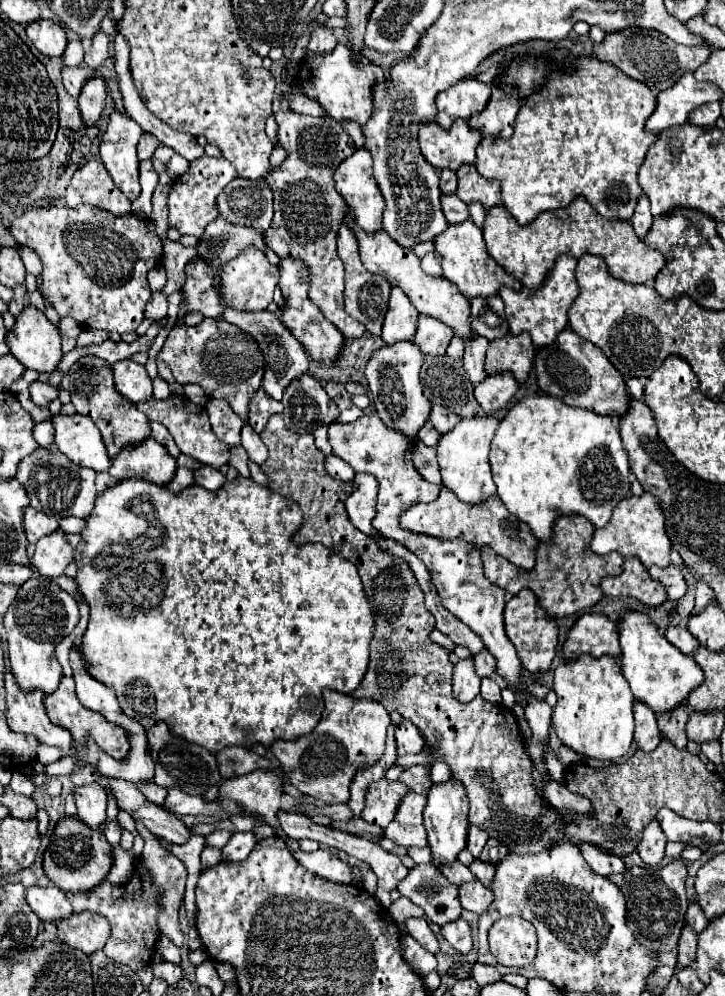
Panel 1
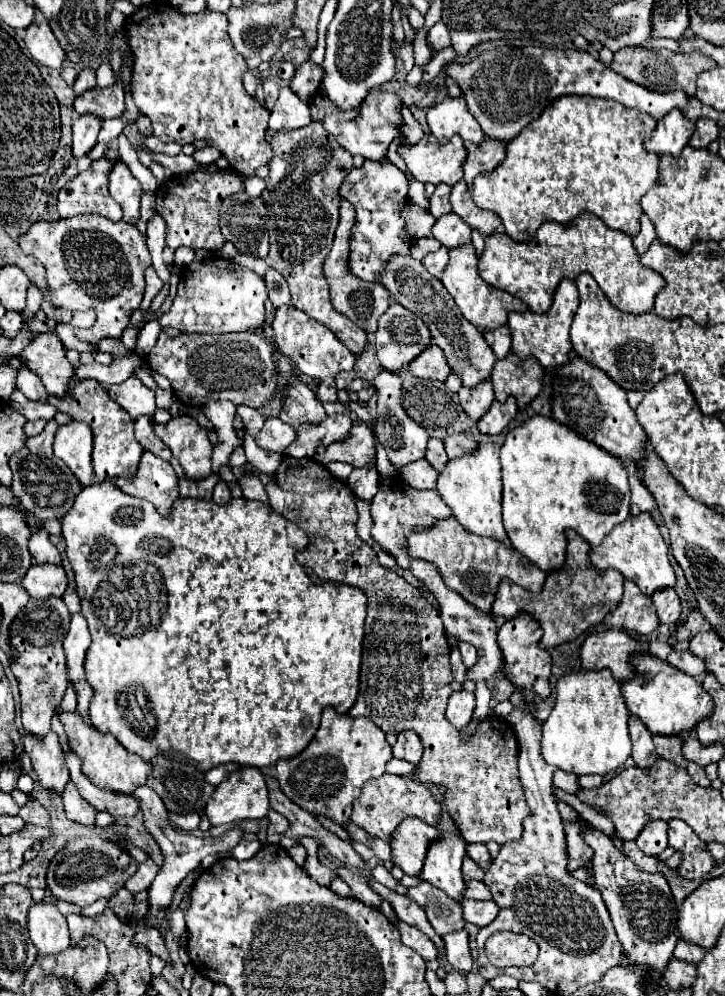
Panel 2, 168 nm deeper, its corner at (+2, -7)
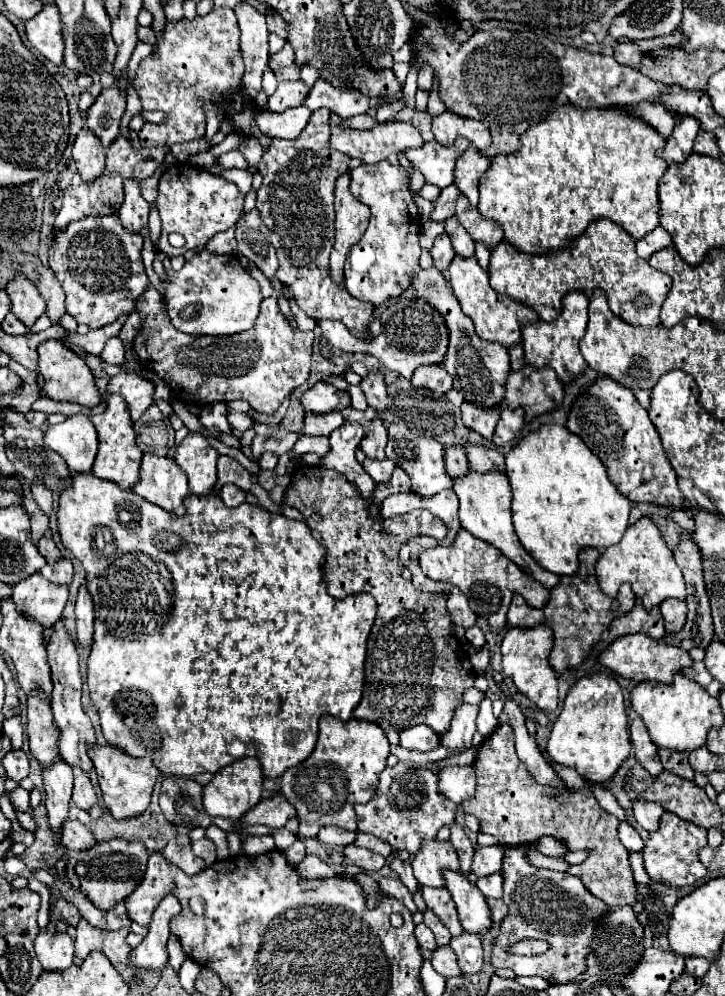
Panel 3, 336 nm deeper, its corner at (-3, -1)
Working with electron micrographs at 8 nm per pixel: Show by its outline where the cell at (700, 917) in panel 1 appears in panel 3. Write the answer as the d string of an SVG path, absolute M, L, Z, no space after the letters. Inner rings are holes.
M686 958L686 972L690 972L692 976L702 978L708 972L708 958Z

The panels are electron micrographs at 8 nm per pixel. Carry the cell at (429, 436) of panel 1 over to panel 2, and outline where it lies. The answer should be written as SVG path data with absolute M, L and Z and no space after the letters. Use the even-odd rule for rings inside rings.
M431 438L429 440L429 444L427 444L427 462L437 470L437 472L441 472L445 466L447 466L447 462L449 462L449 458L447 458L447 454L445 454L445 446L443 446L443 442L441 440L435 440L435 438Z

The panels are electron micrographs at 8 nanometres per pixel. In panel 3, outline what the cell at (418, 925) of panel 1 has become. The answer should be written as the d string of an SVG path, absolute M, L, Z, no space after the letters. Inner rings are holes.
M418 924L416 926L416 930L414 930L414 936L416 936L416 940L418 940L418 944L420 944L420 948L424 948L424 950L436 950L436 940L434 940L434 934L432 934L432 930L428 930L428 926L426 924Z

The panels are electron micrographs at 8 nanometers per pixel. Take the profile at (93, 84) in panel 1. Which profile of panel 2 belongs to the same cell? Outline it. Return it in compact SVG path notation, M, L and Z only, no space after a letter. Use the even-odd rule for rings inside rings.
M79 116L73 124L73 156L83 158L97 144L97 134L101 130L101 120L95 116Z

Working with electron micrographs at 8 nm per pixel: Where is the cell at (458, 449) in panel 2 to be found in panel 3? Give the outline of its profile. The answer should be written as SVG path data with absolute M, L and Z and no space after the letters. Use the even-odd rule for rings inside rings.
M470 444L470 446L464 446L464 450L466 450L466 458L468 458L470 468L476 472L490 472L496 466L500 470L504 468L504 454L500 454L496 448Z

